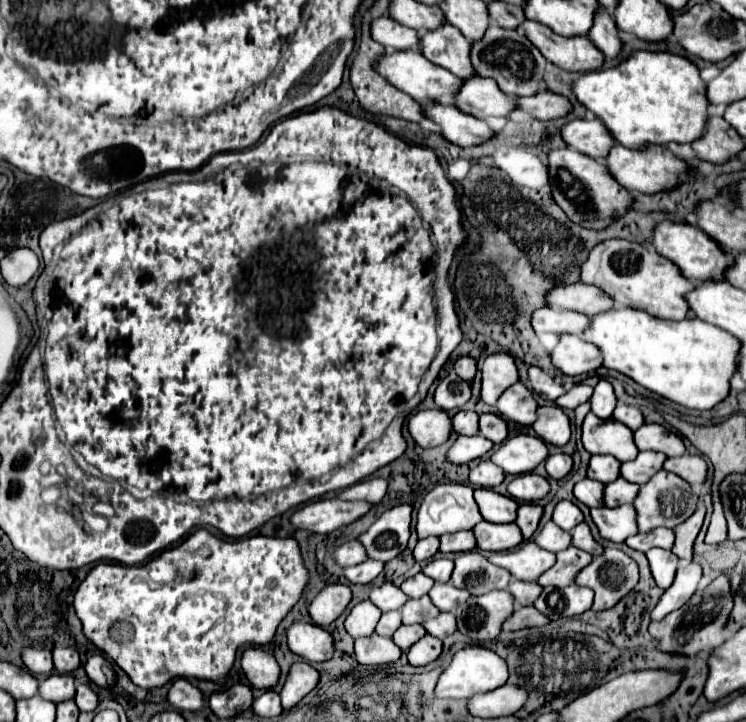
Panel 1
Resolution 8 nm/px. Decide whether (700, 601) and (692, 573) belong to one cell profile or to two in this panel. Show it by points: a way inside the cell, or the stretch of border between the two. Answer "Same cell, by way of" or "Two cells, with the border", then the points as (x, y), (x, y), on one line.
Two cells, with the border (651, 620), (661, 621), (668, 613), (685, 605), (686, 601), (689, 601), (690, 597), (700, 589)

